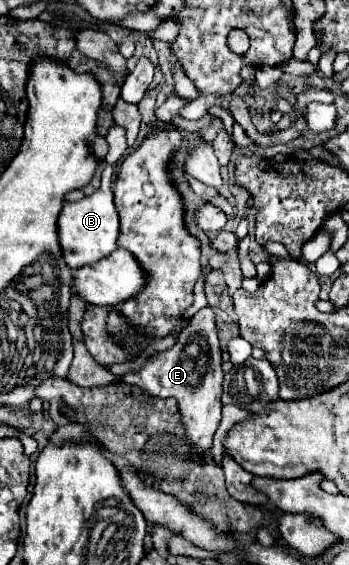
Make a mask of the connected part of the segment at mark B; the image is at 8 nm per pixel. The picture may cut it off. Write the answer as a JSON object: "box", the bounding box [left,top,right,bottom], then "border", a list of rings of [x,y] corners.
{"box":[58,177,118,269],"border":[[[102,177],[100,189],[80,201],[64,201],[64,207],[58,215],[58,239],[64,261],[68,267],[78,269],[82,265],[92,265],[100,261],[104,255],[110,255],[116,249],[118,241],[118,213],[112,201],[112,181],[110,177]]]}

